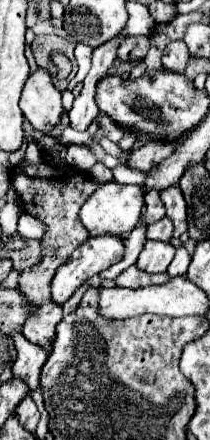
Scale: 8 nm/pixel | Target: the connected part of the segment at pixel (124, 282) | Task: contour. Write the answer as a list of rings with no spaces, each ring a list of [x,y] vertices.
[[[132,264],[130,268],[126,268],[124,272],[118,274],[116,284],[118,286],[126,286],[126,288],[140,288],[140,286],[148,286],[148,284],[162,284],[168,282],[168,274],[146,274],[144,270],[138,270],[136,264]]]

